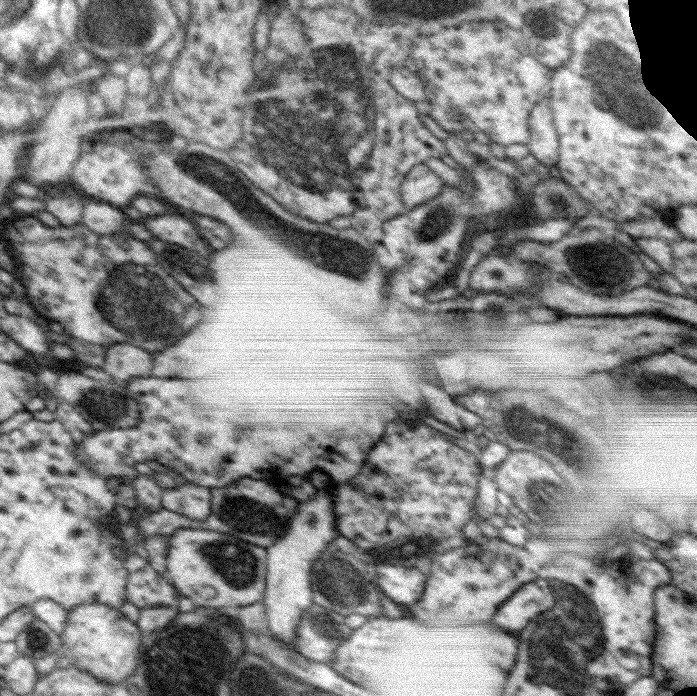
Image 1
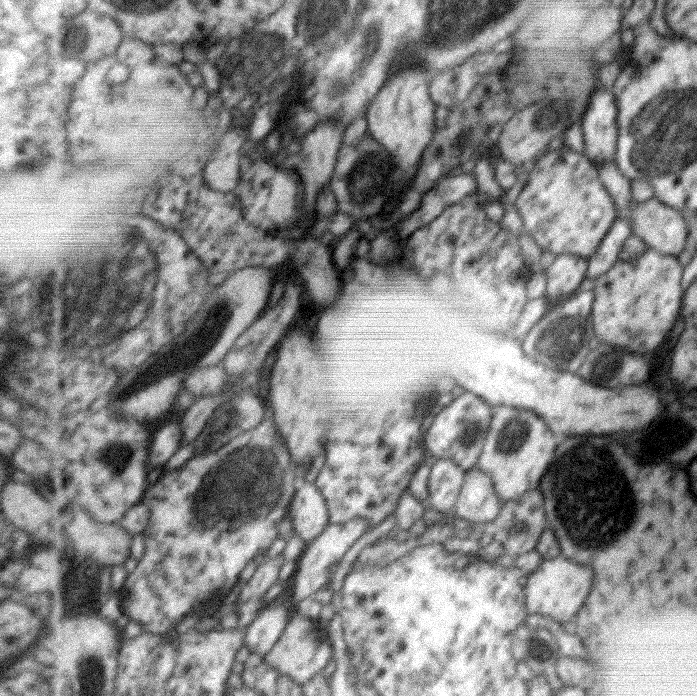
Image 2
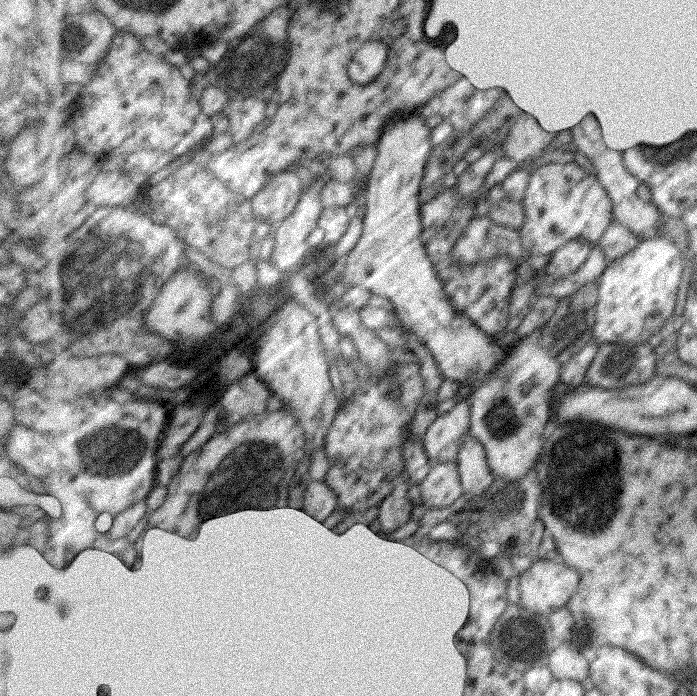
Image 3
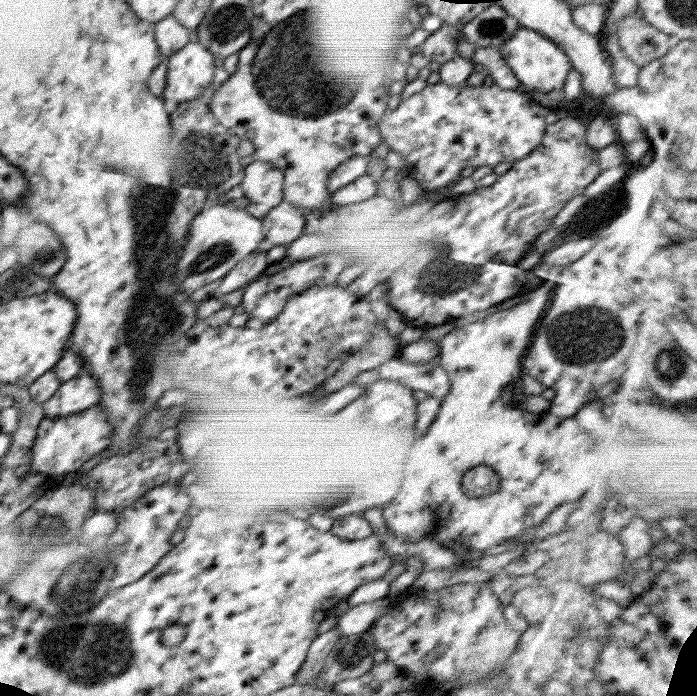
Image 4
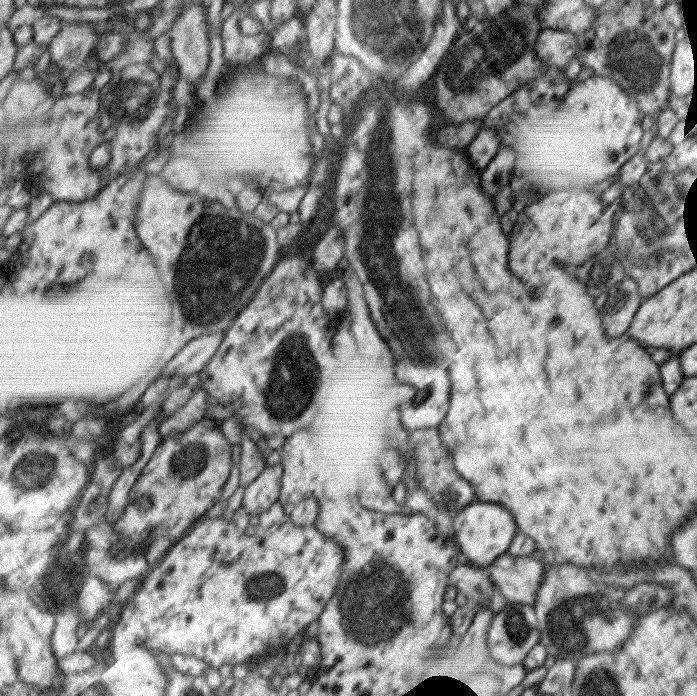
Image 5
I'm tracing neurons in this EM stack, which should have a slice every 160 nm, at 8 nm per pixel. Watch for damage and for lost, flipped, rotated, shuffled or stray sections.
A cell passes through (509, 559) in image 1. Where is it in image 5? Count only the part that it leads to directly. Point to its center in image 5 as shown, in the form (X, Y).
(482, 153)

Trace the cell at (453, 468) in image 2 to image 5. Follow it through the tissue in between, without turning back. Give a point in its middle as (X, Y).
(376, 495)

